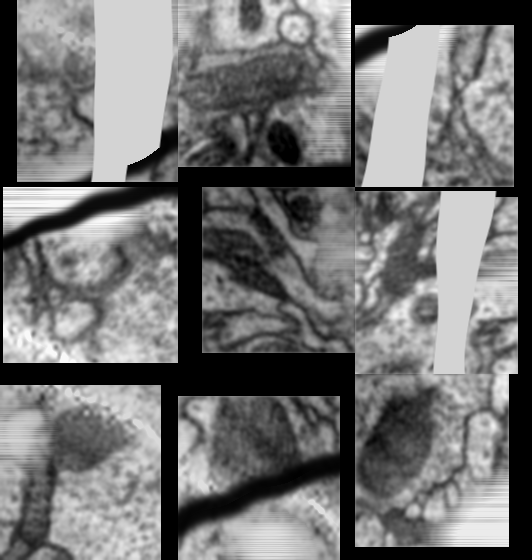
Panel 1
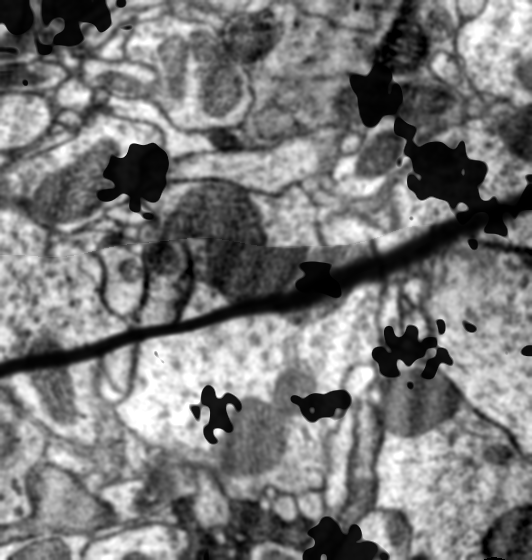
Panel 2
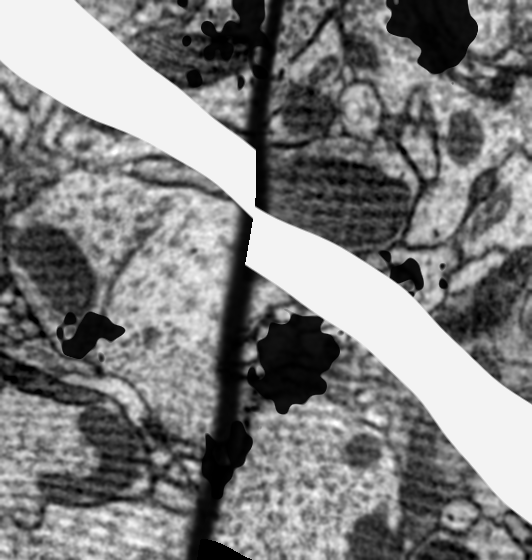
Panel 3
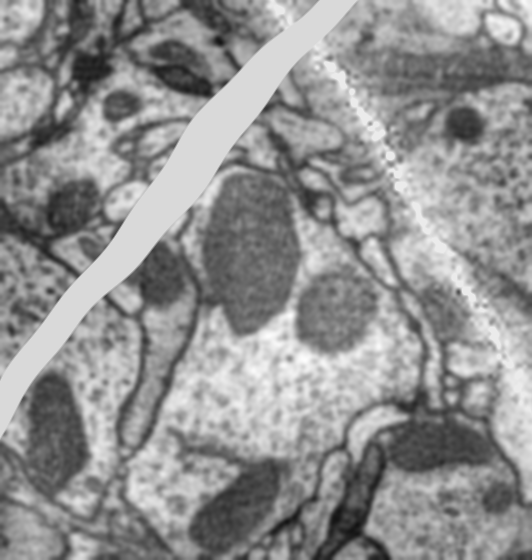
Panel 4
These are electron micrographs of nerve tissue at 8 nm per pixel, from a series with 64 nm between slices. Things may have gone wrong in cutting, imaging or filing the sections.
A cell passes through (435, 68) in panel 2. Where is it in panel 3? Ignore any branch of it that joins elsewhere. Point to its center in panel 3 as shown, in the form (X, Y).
(456, 517)

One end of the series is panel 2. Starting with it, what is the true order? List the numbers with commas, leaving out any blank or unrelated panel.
2, 1, 4, 3

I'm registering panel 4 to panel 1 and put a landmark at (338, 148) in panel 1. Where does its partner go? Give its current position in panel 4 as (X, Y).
(527, 124)

